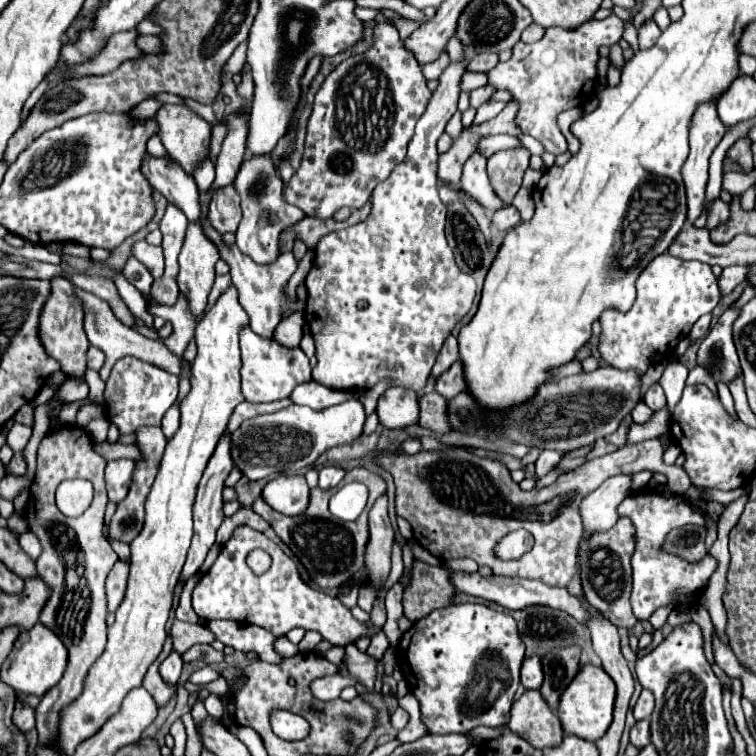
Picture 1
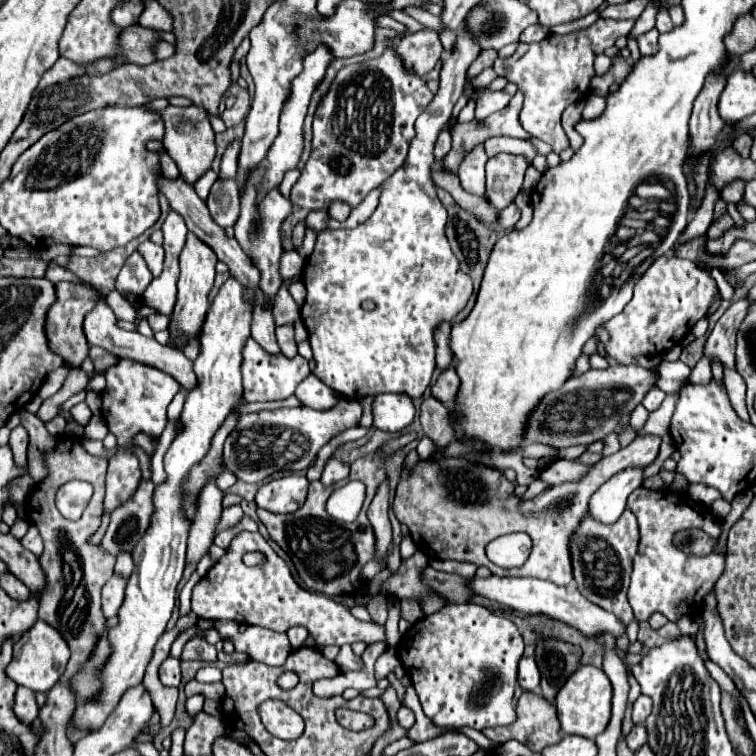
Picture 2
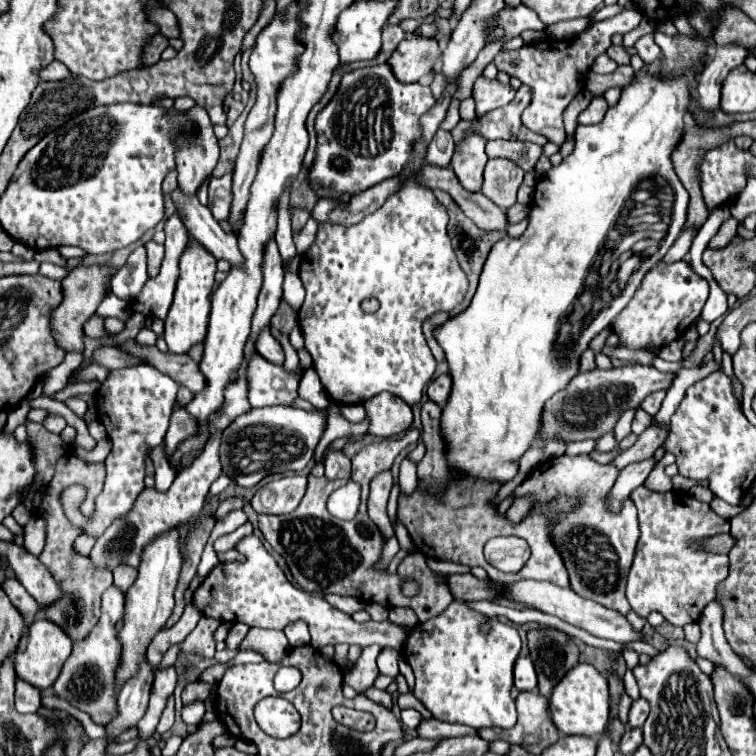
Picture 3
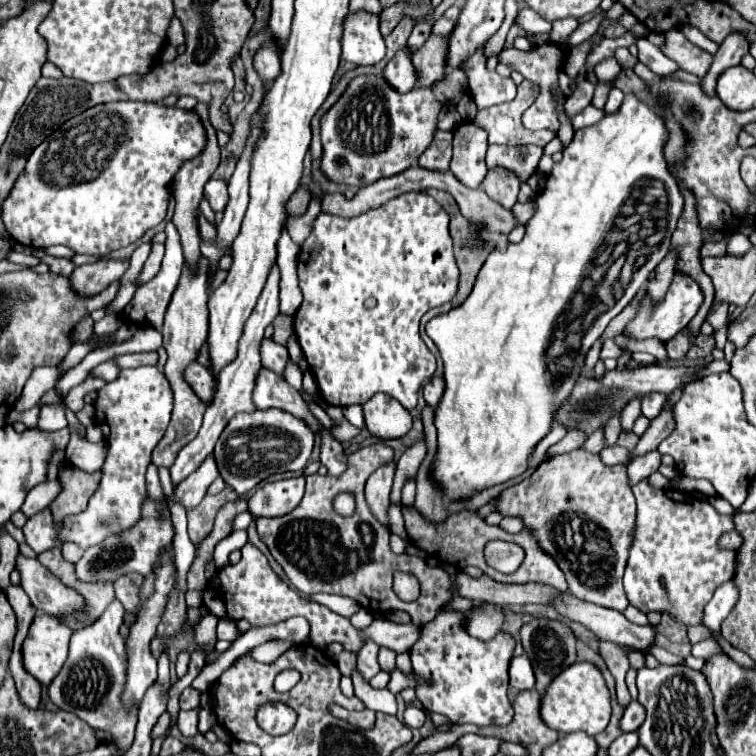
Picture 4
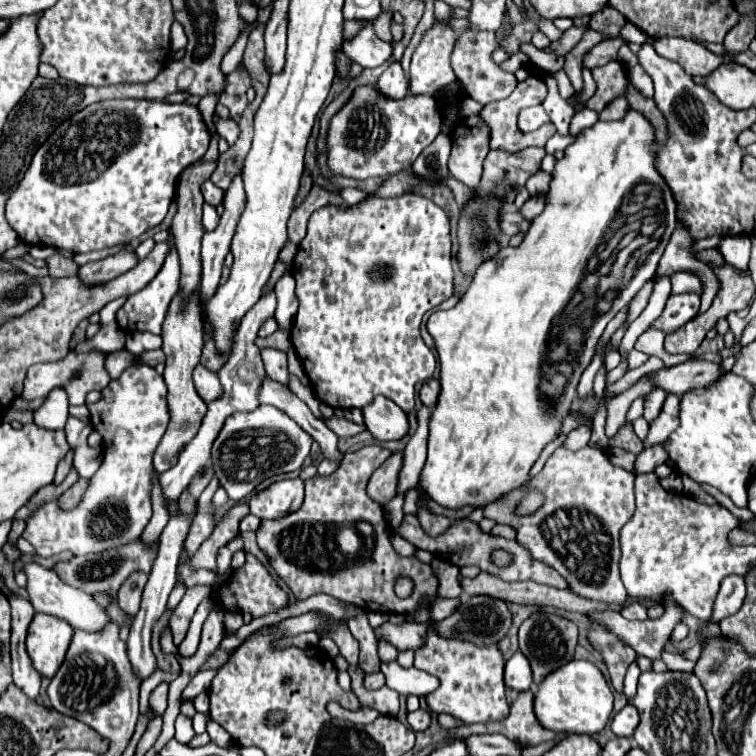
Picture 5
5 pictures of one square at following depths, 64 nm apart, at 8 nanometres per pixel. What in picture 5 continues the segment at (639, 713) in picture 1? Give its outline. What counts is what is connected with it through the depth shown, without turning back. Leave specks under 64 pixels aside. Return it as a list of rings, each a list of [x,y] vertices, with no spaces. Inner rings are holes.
[[[630,704],[624,706],[618,714],[612,716],[612,724],[610,724],[610,730],[616,734],[616,736],[622,736],[622,738],[630,738],[632,732],[636,730],[640,722],[640,714],[636,712],[636,708],[632,708]]]

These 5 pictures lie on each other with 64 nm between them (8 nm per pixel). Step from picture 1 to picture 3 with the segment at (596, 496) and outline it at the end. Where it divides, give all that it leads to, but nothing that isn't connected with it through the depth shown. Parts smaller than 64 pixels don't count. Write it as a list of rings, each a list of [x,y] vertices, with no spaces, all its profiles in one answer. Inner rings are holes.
[[[652,456],[648,460],[634,462],[634,464],[628,464],[626,468],[622,468],[622,472],[620,472],[610,496],[608,496],[608,506],[612,510],[620,510],[620,504],[624,502],[624,498],[628,498],[634,488],[644,484],[644,480],[654,470],[654,466],[656,466],[656,458]]]

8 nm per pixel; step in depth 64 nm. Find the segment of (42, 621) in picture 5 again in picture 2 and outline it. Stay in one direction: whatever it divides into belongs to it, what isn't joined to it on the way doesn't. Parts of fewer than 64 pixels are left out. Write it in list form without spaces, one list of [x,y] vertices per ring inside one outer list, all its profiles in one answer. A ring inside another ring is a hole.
[[[36,620],[36,624],[14,644],[14,658],[6,672],[20,686],[26,686],[34,692],[48,692],[56,684],[56,680],[60,680],[60,676],[64,674],[68,660],[70,648],[62,634],[56,632],[56,628],[52,628],[44,620]]]

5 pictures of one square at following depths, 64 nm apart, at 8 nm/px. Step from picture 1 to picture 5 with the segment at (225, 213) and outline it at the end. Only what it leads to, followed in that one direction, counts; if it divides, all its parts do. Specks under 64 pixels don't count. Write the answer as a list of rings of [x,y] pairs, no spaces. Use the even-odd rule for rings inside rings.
[[[204,180],[200,190],[202,190],[202,196],[204,196],[204,200],[206,200],[208,204],[212,204],[212,206],[222,204],[222,200],[224,200],[224,192],[222,192],[212,180]]]

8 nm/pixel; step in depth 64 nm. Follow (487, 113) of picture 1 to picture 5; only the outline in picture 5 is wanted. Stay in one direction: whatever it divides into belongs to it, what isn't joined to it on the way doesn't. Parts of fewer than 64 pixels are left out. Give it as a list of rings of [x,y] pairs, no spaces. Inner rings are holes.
[[[466,30],[452,52],[452,68],[458,78],[458,82],[466,88],[468,96],[474,98],[480,104],[488,104],[492,100],[500,100],[504,96],[510,96],[518,84],[516,76],[512,72],[504,72],[498,64],[492,62],[492,52],[498,48],[496,32],[482,32],[482,30]]]

